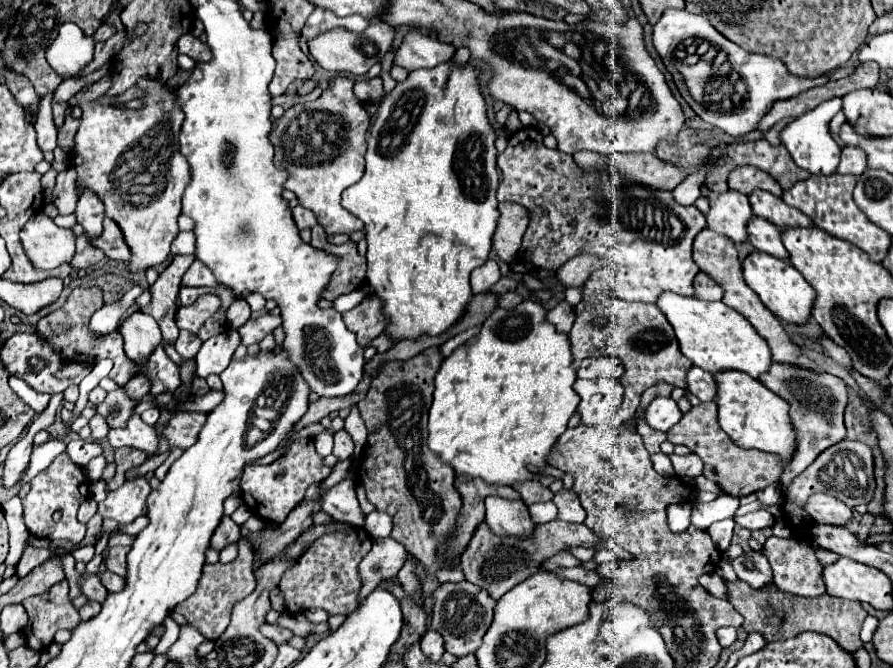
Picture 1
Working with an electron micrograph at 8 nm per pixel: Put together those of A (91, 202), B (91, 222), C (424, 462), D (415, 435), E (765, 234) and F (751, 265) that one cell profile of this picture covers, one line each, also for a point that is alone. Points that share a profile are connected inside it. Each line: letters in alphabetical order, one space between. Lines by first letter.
A B
C D
E
F

